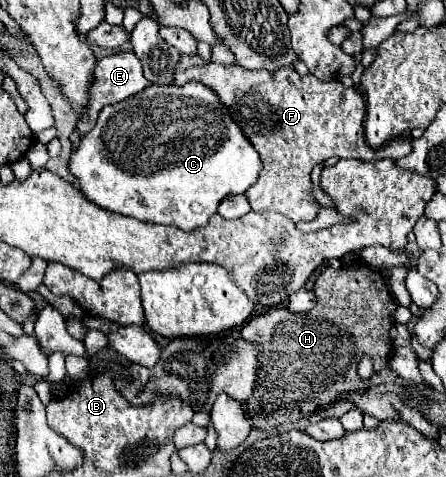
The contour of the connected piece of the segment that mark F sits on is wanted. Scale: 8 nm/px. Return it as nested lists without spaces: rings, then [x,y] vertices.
[[[205,63],[175,73],[175,84],[199,81],[211,87],[221,103],[231,111],[239,127],[259,151],[263,171],[259,181],[247,189],[247,199],[253,211],[277,211],[291,221],[311,221],[317,215],[319,203],[311,195],[309,173],[317,163],[337,155],[343,159],[399,159],[411,151],[411,141],[397,139],[373,149],[365,139],[365,103],[351,87],[345,89],[339,81],[319,81],[313,75],[301,77],[293,69],[279,69],[277,73],[247,71],[239,65],[223,67],[219,63]]]

